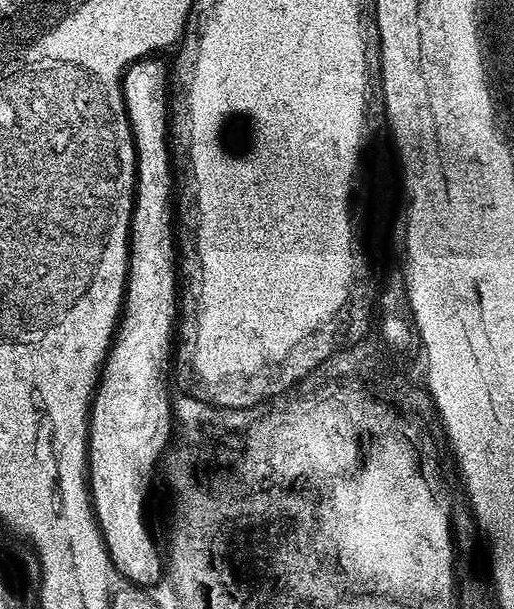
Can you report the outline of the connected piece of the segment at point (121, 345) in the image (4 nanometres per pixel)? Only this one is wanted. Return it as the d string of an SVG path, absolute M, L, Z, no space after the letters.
M144 58L136 60L128 67L125 73L125 103L127 105L127 118L131 122L131 130L135 137L135 159L137 161L137 187L133 201L133 251L127 262L127 287L123 298L121 315L117 320L117 331L114 333L107 359L101 365L97 376L97 387L93 392L93 399L89 404L89 439L87 441L86 459L89 461L89 500L93 505L93 515L99 524L99 531L103 533L104 545L109 549L112 565L117 566L117 572L122 579L134 582L141 586L151 576L159 573L159 549L156 541L151 541L148 529L143 523L143 503L145 502L145 486L147 485L147 468L155 461L155 455L161 454L163 436L169 430L169 409L167 400L163 400L163 367L169 366L169 334L175 326L175 307L171 304L171 236L169 234L169 214L167 208L167 183L173 179L172 155L169 153L169 68L165 63L155 60L159 58Z

